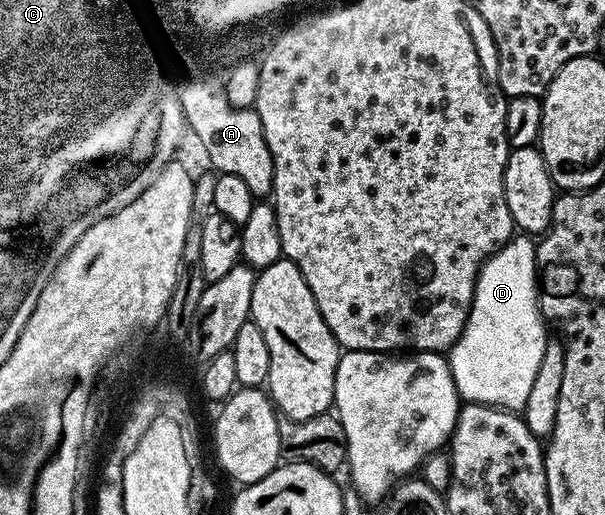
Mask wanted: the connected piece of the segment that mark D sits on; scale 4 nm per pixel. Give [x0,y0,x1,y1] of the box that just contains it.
[447,236,550,411]

